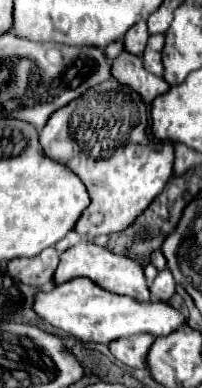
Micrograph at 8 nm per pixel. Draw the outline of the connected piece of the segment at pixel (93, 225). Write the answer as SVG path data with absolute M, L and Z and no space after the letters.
M111 78L53 112L41 130L39 142L45 154L49 150L49 158L67 164L89 190L91 204L75 224L85 240L127 228L171 178L173 144L155 142L147 128L149 114L143 98Z

